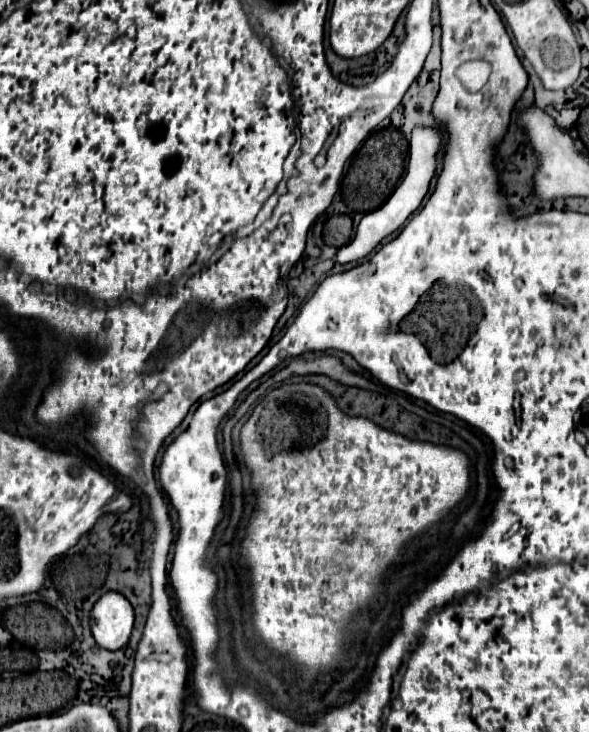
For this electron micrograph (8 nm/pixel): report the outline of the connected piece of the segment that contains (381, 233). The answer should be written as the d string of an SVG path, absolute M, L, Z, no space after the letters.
M417 127L417 129L413 131L413 137L411 137L411 161L409 161L409 169L407 169L405 179L401 181L401 185L395 189L395 193L389 197L389 201L387 201L385 205L381 205L379 209L367 213L367 215L361 219L353 241L347 243L347 245L343 245L343 247L337 251L337 261L339 261L339 263L349 263L349 261L361 259L361 257L365 257L367 253L371 253L381 239L385 239L387 235L391 235L393 231L397 231L397 229L407 221L407 217L421 205L423 197L425 197L427 191L429 191L431 177L433 177L433 173L435 173L439 141L441 141L441 133L435 131L435 129Z

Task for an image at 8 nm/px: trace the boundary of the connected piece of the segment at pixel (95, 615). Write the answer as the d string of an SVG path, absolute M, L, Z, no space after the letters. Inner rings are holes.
M107 591L91 609L91 633L99 647L121 649L133 629L133 607L117 591Z

